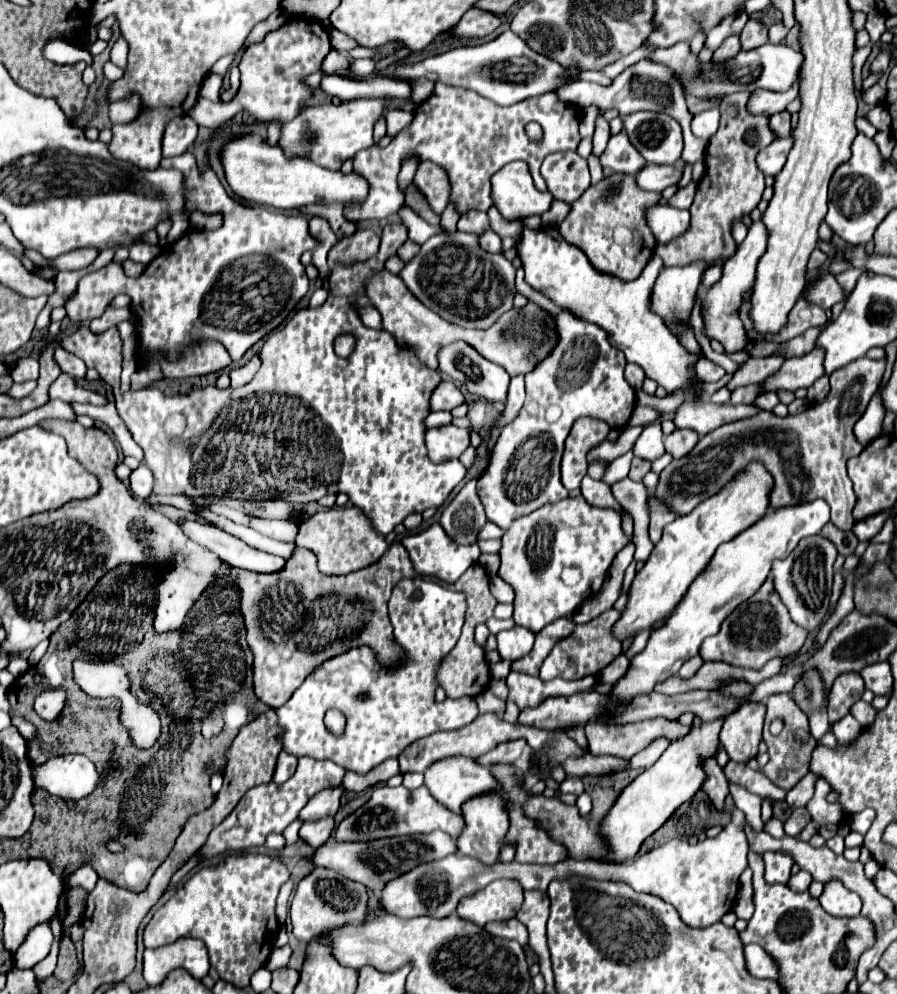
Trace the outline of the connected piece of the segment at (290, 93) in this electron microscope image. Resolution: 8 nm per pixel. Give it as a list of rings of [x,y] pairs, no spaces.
[[[298,18],[286,22],[282,28],[268,32],[262,42],[250,44],[240,62],[240,90],[234,96],[232,102],[218,102],[212,104],[206,98],[198,98],[196,106],[190,110],[190,116],[198,122],[198,126],[208,128],[220,128],[224,122],[234,118],[238,112],[248,112],[258,122],[290,122],[304,110],[306,100],[314,98],[314,90],[304,82],[306,76],[318,72],[322,68],[322,60],[330,52],[330,36],[328,30],[322,26],[322,22]]]

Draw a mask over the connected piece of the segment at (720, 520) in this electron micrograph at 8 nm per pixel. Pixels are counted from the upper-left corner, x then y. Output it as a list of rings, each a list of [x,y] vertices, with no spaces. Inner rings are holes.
[[[752,462],[744,470],[744,474],[738,474],[718,494],[704,500],[690,514],[678,516],[674,522],[670,522],[664,528],[662,538],[654,546],[646,564],[636,572],[636,578],[628,590],[626,608],[620,614],[620,620],[612,626],[612,634],[620,642],[624,642],[628,638],[634,638],[640,630],[650,632],[656,622],[664,620],[686,594],[696,574],[700,574],[710,562],[716,548],[722,542],[728,542],[738,536],[742,530],[758,522],[766,514],[770,488],[772,476],[768,474],[768,470],[758,462]]]

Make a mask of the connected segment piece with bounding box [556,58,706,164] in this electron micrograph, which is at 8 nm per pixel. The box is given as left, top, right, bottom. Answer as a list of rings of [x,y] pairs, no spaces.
[[[644,58],[632,66],[628,66],[622,74],[618,74],[610,86],[602,86],[596,82],[570,82],[560,86],[560,90],[556,90],[558,98],[586,108],[590,104],[600,106],[600,110],[618,110],[620,116],[624,114],[634,114],[640,110],[650,110],[650,112],[664,112],[672,118],[676,118],[684,130],[684,152],[682,152],[682,160],[684,162],[700,162],[704,158],[704,150],[706,150],[706,142],[704,140],[696,140],[690,134],[690,122],[692,122],[692,114],[688,112],[686,106],[686,96],[684,96],[684,86],[680,86],[680,78],[676,78],[676,74],[672,74],[672,70],[668,70],[668,66],[654,62],[652,58]]]

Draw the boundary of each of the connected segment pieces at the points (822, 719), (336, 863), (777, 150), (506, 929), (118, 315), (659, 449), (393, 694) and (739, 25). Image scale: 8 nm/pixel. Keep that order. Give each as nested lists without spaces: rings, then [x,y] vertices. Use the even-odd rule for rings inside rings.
[[[824,712],[822,714],[812,714],[812,716],[808,716],[808,720],[810,720],[810,732],[816,740],[820,740],[828,730],[832,730]]]
[[[436,830],[436,832],[428,832],[428,834],[394,836],[394,838],[382,838],[382,840],[372,840],[372,842],[342,842],[342,844],[338,844],[334,840],[328,840],[324,846],[320,846],[316,850],[314,864],[332,868],[340,876],[360,882],[374,892],[380,892],[392,878],[396,878],[424,862],[440,860],[452,852],[456,852],[456,840],[450,834]]]
[[[782,138],[782,140],[774,140],[772,144],[768,144],[764,150],[758,152],[756,156],[756,164],[758,168],[766,174],[766,176],[774,176],[778,174],[778,170],[784,166],[788,150],[792,148],[792,138]]]
[[[510,918],[510,920],[502,920],[502,922],[488,922],[484,926],[484,930],[488,930],[488,934],[496,934],[498,938],[512,938],[512,940],[518,940],[522,946],[528,942],[528,930],[526,926],[516,920],[516,918]]]
[[[108,306],[106,312],[100,318],[90,322],[90,328],[112,328],[112,326],[118,326],[120,322],[124,322],[124,320],[130,320],[130,310],[128,308]]]
[[[652,422],[644,426],[644,432],[634,444],[634,456],[646,458],[646,460],[656,460],[660,454],[664,454],[664,434],[660,422]]]
[[[410,578],[404,582],[398,582],[392,598],[388,602],[388,610],[391,624],[394,627],[394,642],[398,648],[404,650],[402,658],[398,664],[388,666],[384,662],[380,662],[380,658],[376,656],[376,652],[370,646],[364,648],[356,648],[356,654],[338,654],[328,658],[328,662],[322,662],[300,686],[300,690],[296,690],[292,694],[292,698],[276,708],[278,714],[278,726],[280,726],[280,744],[282,750],[294,756],[312,756],[318,760],[332,760],[338,766],[346,768],[346,770],[354,770],[354,772],[368,772],[374,766],[378,766],[380,762],[384,762],[390,756],[398,756],[408,744],[412,744],[418,738],[430,736],[434,732],[440,730],[458,730],[460,726],[466,726],[468,722],[472,722],[478,716],[478,706],[474,702],[474,698],[446,698],[444,702],[436,702],[434,692],[438,688],[438,670],[440,670],[440,662],[446,658],[446,654],[454,648],[458,636],[460,636],[460,628],[464,624],[464,610],[466,610],[466,602],[464,596],[458,592],[452,592],[436,582],[430,580],[422,580],[422,578]],[[412,596],[416,599],[410,606],[396,606],[402,600],[412,600]],[[358,692],[366,692],[368,698],[356,702]],[[336,708],[346,716],[346,732],[344,736],[336,738],[332,736],[326,726],[324,726],[324,714]]]
[[[738,12],[738,14],[732,14],[732,16],[724,18],[714,30],[708,32],[706,48],[710,48],[710,50],[718,50],[720,44],[722,44],[728,36],[740,34],[746,22],[748,22],[748,14],[746,14],[746,12]]]

